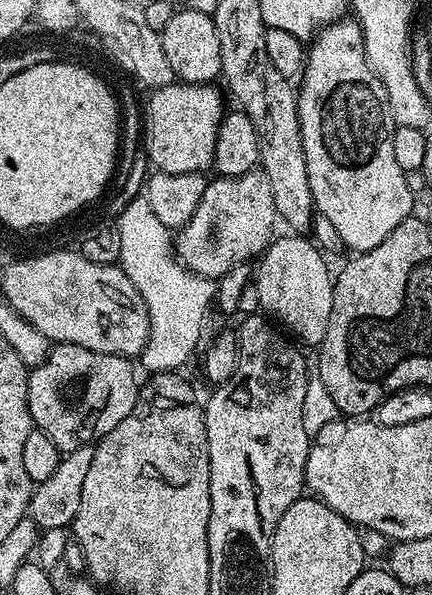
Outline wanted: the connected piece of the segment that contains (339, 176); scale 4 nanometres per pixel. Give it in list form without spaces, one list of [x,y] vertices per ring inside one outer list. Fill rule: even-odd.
[[[348,20],[331,22],[313,38],[300,82],[298,118],[315,210],[321,217],[328,219],[332,227],[336,227],[343,246],[359,254],[384,243],[384,239],[388,239],[388,235],[400,227],[405,217],[415,212],[416,194],[408,187],[406,172],[400,163],[396,163],[396,155],[392,155],[392,135],[396,126],[388,91],[368,63],[362,26],[357,20]]]

